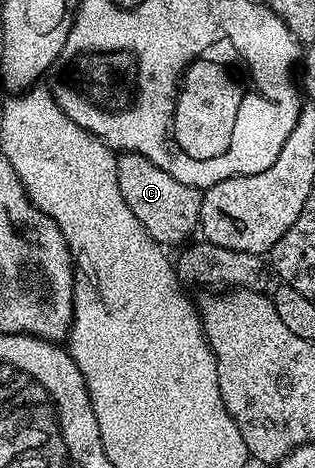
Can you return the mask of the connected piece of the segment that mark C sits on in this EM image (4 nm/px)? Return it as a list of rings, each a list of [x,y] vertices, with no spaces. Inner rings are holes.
[[[124,152],[118,157],[116,178],[119,180],[123,200],[157,244],[169,248],[171,244],[186,243],[192,232],[198,229],[200,189],[179,182],[137,152]]]

